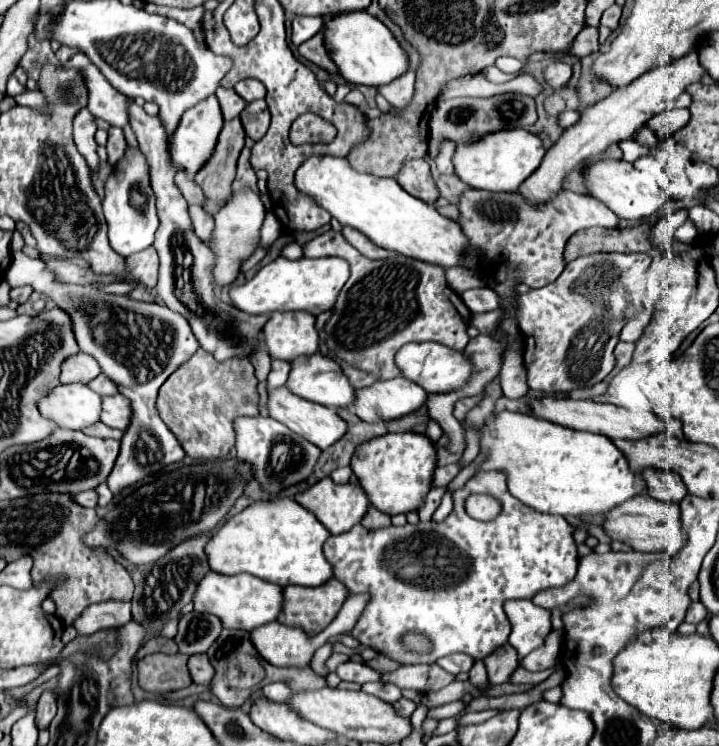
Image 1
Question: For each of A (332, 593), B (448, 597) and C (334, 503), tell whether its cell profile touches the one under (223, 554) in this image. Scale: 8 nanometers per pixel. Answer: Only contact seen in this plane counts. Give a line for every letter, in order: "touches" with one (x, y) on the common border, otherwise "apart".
A: touches (306, 585)
B: touches (325, 557)
C: touches (313, 515)

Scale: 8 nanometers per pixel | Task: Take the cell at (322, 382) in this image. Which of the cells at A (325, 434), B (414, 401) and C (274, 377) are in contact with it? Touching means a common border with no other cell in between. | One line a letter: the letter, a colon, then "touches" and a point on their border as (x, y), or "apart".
A: touches (308, 399)
B: touches (353, 398)
C: touches (288, 374)

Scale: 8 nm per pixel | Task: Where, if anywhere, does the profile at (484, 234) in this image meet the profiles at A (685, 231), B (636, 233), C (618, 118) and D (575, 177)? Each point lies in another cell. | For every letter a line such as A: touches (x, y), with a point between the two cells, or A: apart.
A: apart
B: touches (582, 229)
C: touches (547, 200)
D: touches (574, 191)

